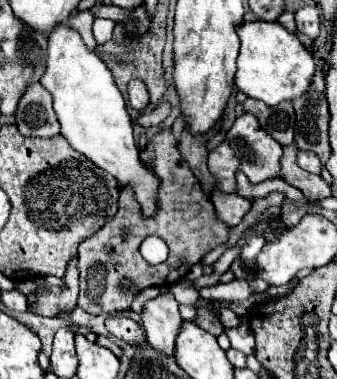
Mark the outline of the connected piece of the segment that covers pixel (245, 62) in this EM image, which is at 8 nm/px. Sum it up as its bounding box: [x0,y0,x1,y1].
[235,21,315,107]

